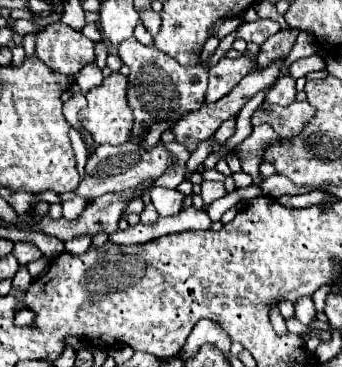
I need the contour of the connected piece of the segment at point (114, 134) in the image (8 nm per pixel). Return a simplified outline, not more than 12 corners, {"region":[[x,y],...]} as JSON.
{"region":[[112,72],[88,90],[80,124],[96,144],[130,140],[128,78]]}

